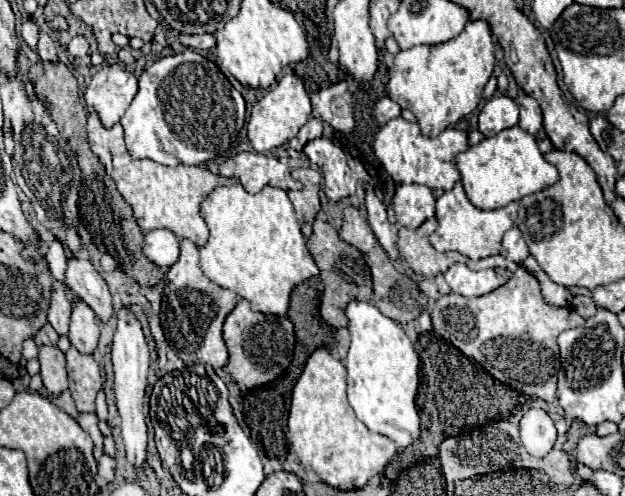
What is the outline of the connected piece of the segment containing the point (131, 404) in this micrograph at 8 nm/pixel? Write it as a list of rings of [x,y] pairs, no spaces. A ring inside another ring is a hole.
[[[122,306],[118,310],[118,326],[112,342],[112,364],[114,364],[114,394],[122,418],[120,428],[126,446],[126,458],[134,468],[140,468],[148,458],[148,428],[146,428],[142,406],[144,406],[144,390],[148,384],[146,376],[150,366],[150,354],[148,354],[148,344],[142,326],[128,306]]]

